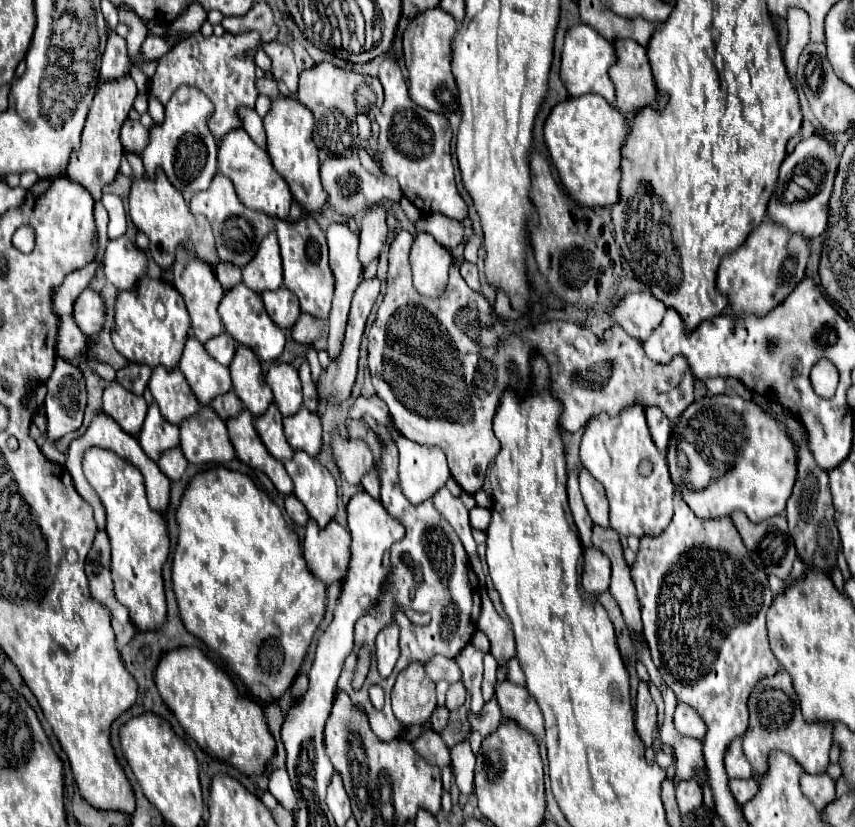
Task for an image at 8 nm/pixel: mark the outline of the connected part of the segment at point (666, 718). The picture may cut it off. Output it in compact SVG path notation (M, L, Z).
M635 643L635 653L637 659L647 667L649 675L651 675L651 683L661 691L665 709L663 709L663 719L659 723L659 739L669 745L675 751L675 759L677 759L677 775L675 775L675 785L679 785L681 781L687 779L695 779L695 773L703 769L703 743L697 739L687 739L683 735L679 735L673 727L673 713L675 713L675 705L679 703L675 699L675 695L671 693L671 689L665 685L661 673L655 669L647 645L645 643Z

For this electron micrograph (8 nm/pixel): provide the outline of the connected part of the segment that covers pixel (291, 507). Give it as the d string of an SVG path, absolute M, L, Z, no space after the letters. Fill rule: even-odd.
M287 495L287 497L285 497L285 511L287 511L287 515L289 515L289 519L291 519L293 523L297 523L297 525L307 525L309 513L307 513L307 509L303 509L303 505L297 501L295 495Z

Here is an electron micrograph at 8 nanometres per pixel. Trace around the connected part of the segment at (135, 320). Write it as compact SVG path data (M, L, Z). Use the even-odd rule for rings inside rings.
M143 279L143 285L137 285L133 291L121 291L117 297L115 327L111 331L115 349L131 363L143 363L153 367L163 365L167 371L175 369L185 341L189 337L189 313L185 301L173 285L161 283L157 279Z

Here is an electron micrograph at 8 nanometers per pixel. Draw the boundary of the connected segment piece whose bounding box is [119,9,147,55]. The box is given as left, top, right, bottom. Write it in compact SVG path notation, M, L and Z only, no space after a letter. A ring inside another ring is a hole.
M119 9L119 21L129 27L129 33L127 33L127 37L125 37L125 39L127 39L127 47L129 47L131 55L137 55L139 45L141 45L141 43L145 41L145 37L147 37L147 27L145 27L145 23L143 23L139 17L135 17L133 13L125 11L125 9Z

